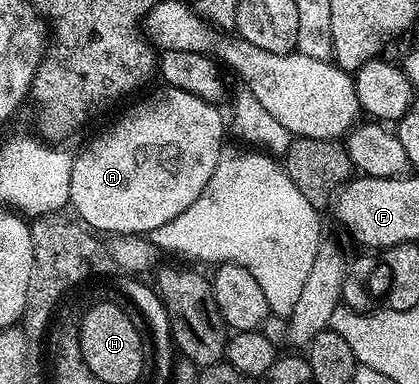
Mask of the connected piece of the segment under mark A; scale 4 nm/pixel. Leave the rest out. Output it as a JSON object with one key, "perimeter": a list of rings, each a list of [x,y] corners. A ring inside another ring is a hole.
{"perimeter":[[[161,86],[158,92],[153,92],[150,96],[145,96],[142,100],[137,100],[106,132],[101,132],[98,136],[93,136],[78,152],[73,156],[73,165],[71,166],[71,190],[69,191],[69,204],[74,208],[76,219],[84,224],[86,228],[94,233],[101,232],[121,232],[122,237],[135,236],[138,234],[151,234],[159,226],[173,220],[187,208],[195,198],[207,186],[211,174],[215,174],[215,166],[221,161],[223,149],[221,143],[225,140],[225,128],[227,132],[227,120],[221,117],[221,112],[217,109],[218,105],[212,100],[205,100],[187,89],[170,86]]]}

